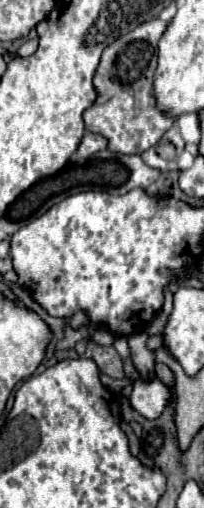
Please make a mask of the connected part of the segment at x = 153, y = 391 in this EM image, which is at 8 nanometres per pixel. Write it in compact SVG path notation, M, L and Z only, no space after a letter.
M157 377L149 381L135 381L133 383L133 393L131 393L131 405L133 409L145 417L145 419L157 419L165 405L173 399L175 389L165 387Z

